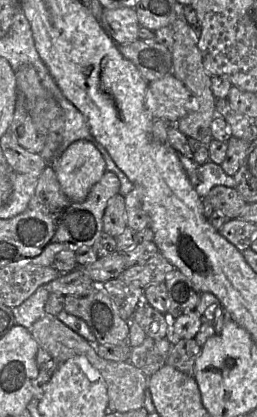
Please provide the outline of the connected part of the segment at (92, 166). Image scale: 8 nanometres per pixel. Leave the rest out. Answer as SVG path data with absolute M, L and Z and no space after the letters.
M77 140L70 144L49 166L53 167L62 192L75 202L84 201L92 186L101 179L107 170L101 153L86 140Z

